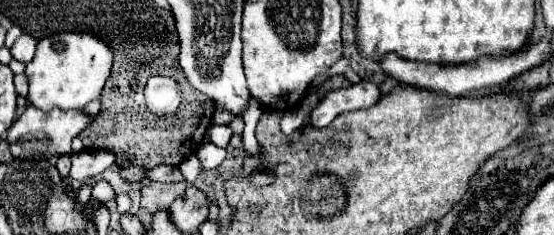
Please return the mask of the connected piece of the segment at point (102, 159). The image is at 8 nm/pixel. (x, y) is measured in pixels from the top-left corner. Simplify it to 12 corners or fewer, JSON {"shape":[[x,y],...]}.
{"shape":[[111,151],[71,153],[69,177],[83,181],[113,163]]}

